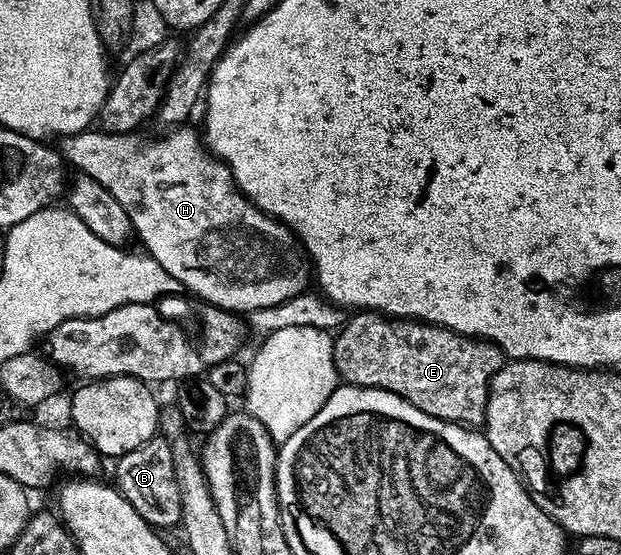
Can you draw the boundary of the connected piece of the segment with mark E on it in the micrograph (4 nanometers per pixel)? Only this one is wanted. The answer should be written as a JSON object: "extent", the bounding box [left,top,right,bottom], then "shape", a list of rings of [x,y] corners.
{"extent":[333,312,507,428],"shape":[[[357,312],[352,315],[353,319],[342,328],[333,338],[333,367],[337,370],[338,379],[342,383],[350,386],[362,386],[363,388],[373,388],[375,390],[386,390],[392,394],[399,395],[403,400],[415,404],[419,412],[427,412],[427,416],[435,416],[439,420],[454,422],[459,426],[470,428],[481,428],[485,424],[485,405],[489,399],[489,381],[501,371],[507,359],[496,346],[476,338],[466,338],[464,334],[456,334],[450,330],[445,330],[442,326],[431,326],[428,322],[416,320],[398,320],[388,316],[382,316],[376,312]]]}

